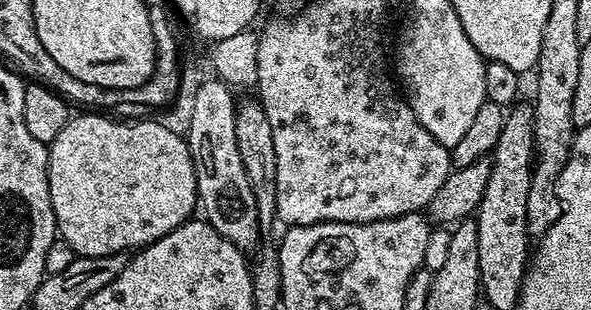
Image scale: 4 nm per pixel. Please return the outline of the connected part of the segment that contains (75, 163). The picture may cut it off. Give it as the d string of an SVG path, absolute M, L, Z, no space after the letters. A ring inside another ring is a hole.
M104 115L69 118L48 147L48 184L59 238L65 239L77 256L106 257L146 247L188 222L198 207L188 140L164 123L119 123Z

